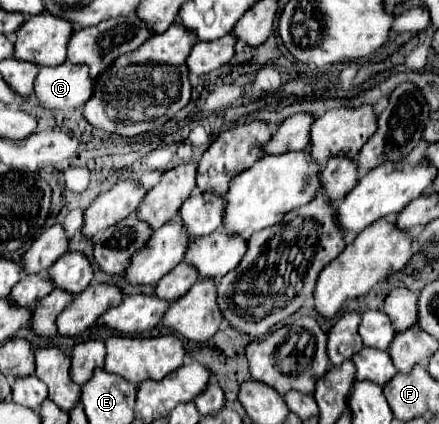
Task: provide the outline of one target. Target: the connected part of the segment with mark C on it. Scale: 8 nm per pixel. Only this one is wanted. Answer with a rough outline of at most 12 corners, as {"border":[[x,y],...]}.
{"border":[[85,65],[45,67],[35,95],[47,109],[89,101],[93,79]]}

